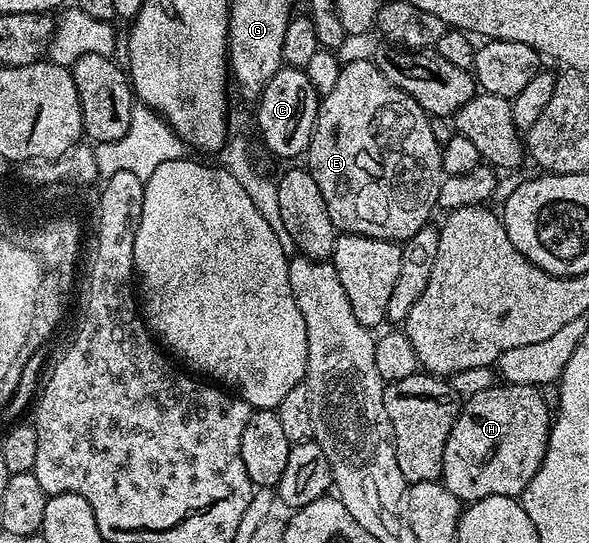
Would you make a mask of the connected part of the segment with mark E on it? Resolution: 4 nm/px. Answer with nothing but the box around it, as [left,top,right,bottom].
[304,60,444,243]

